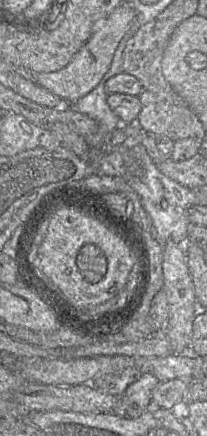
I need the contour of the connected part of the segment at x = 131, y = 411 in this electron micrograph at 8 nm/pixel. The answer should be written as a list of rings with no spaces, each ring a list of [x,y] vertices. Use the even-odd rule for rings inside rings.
[[[144,373],[141,378],[129,385],[118,398],[118,413],[129,419],[140,417],[151,408],[152,392],[159,384],[158,378],[151,373]]]

